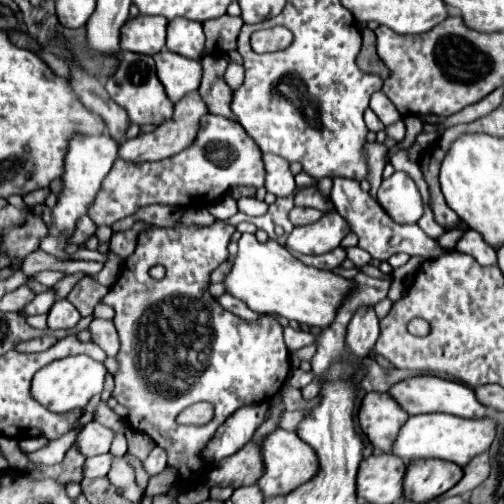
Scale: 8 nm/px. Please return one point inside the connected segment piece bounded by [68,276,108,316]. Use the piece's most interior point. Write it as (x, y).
(87, 293)

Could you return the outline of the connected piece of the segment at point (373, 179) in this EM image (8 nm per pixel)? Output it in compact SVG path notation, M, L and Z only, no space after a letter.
M366 144L366 156L368 156L368 166L370 166L370 176L368 182L372 184L370 194L376 196L378 184L382 182L382 170L386 166L386 158L388 158L388 148L384 144Z

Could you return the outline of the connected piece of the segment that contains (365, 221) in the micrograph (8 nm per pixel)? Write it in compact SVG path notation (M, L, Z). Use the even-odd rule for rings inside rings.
M334 178L332 186L332 202L338 210L338 214L350 224L350 230L358 236L358 246L366 252L370 252L372 258L376 260L388 260L396 252L406 252L410 256L426 256L426 258L436 258L444 256L444 248L428 238L416 224L396 224L384 210L382 206L360 188L356 180L350 178Z

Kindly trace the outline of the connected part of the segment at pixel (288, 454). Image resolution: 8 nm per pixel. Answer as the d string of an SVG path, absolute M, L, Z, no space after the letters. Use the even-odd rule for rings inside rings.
M282 428L268 434L262 440L262 456L264 456L264 476L260 478L258 486L264 492L264 496L286 496L288 492L292 492L292 488L316 476L318 470L316 452L312 452L312 448L304 440L300 440L300 436L296 436L294 432L286 432Z

